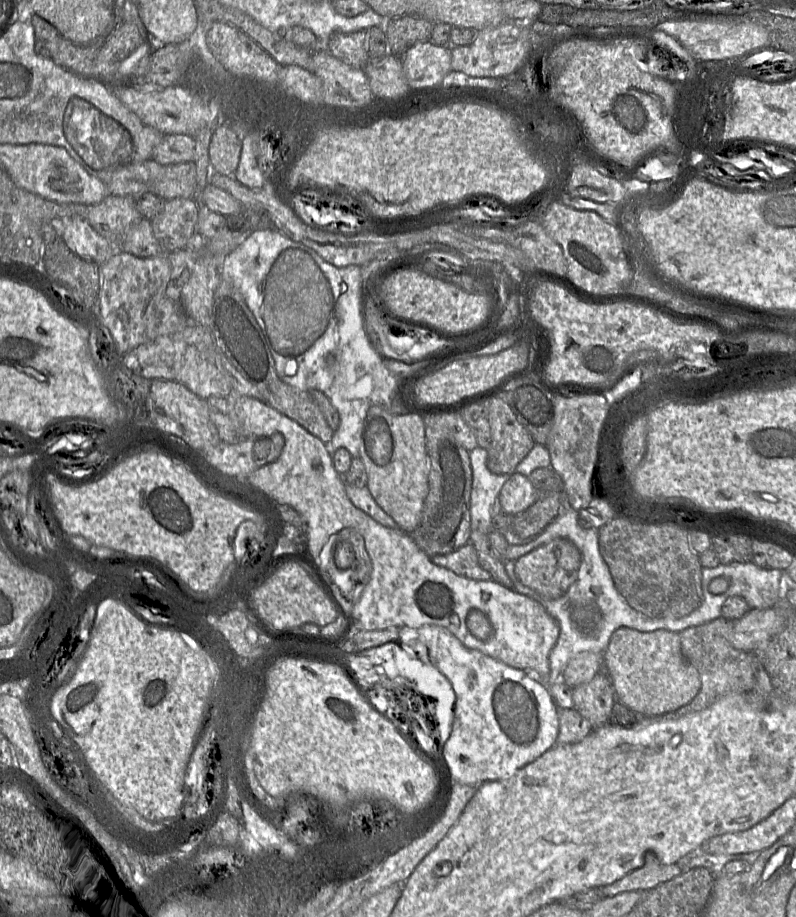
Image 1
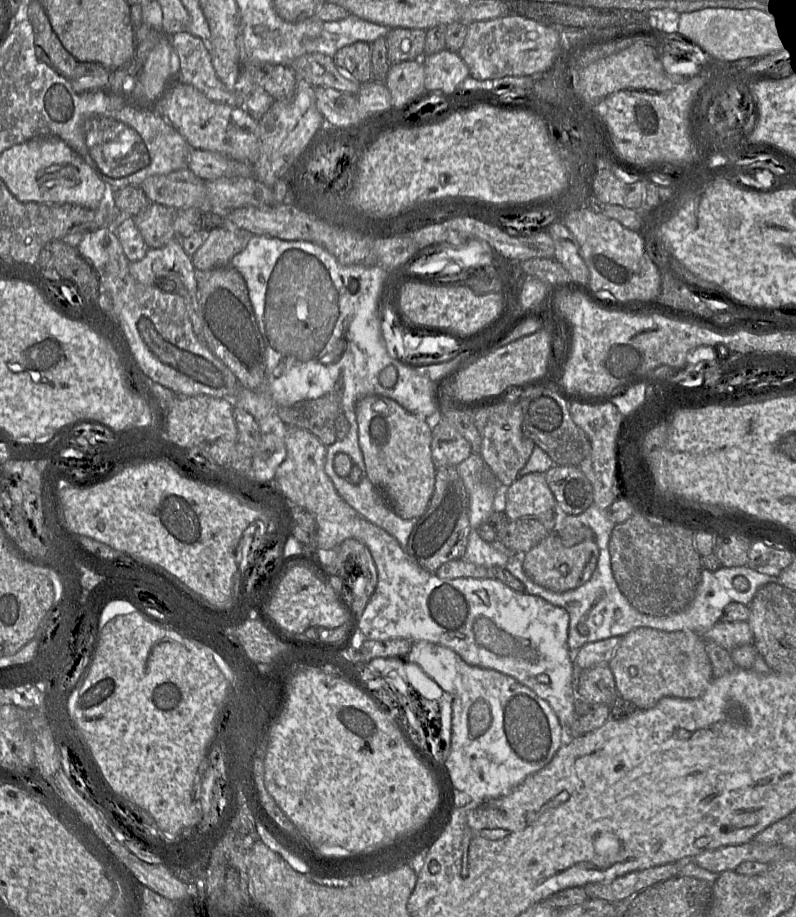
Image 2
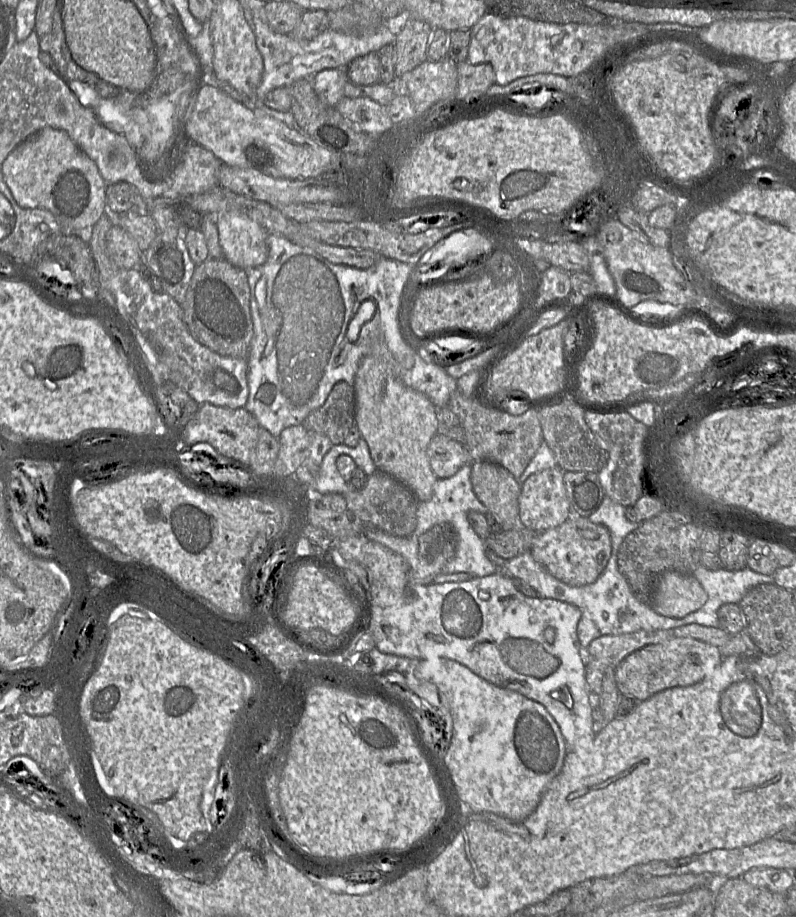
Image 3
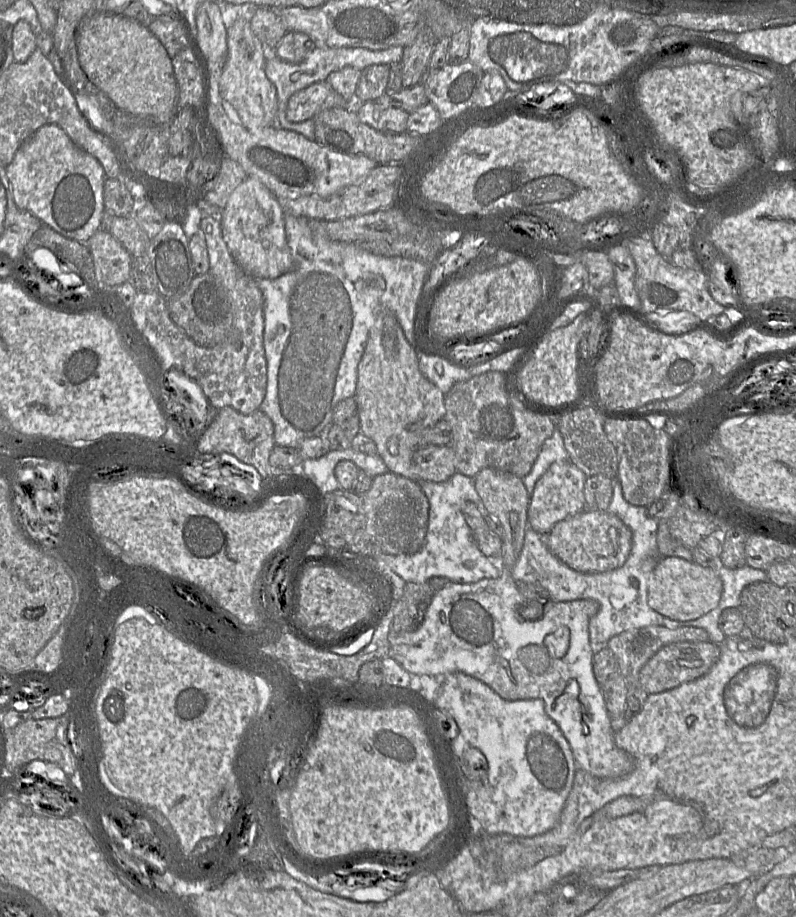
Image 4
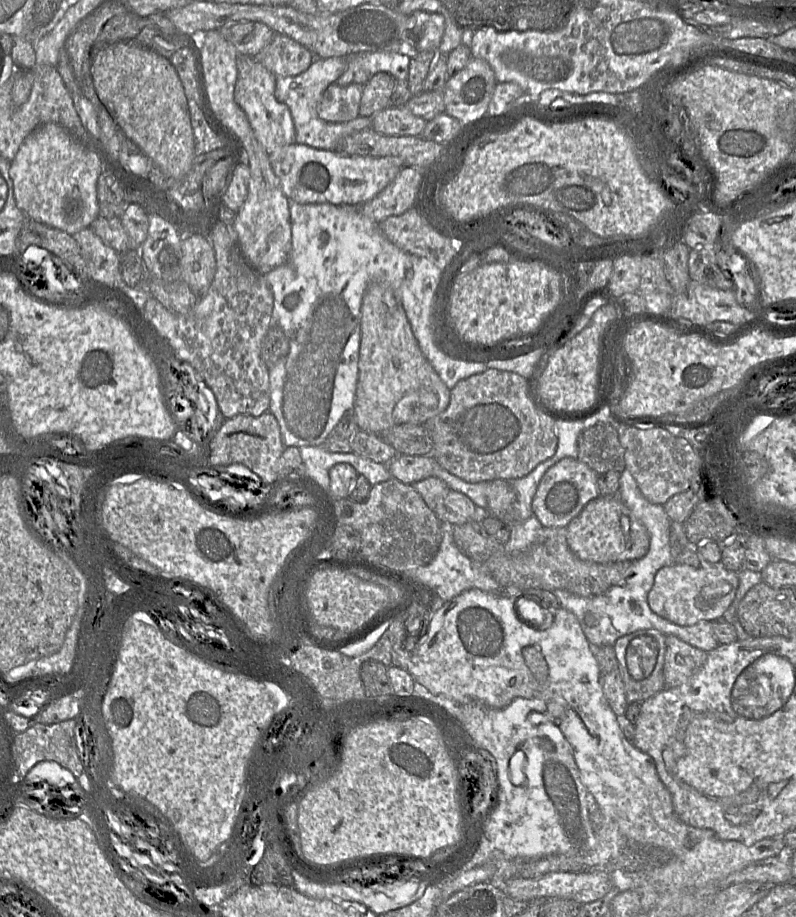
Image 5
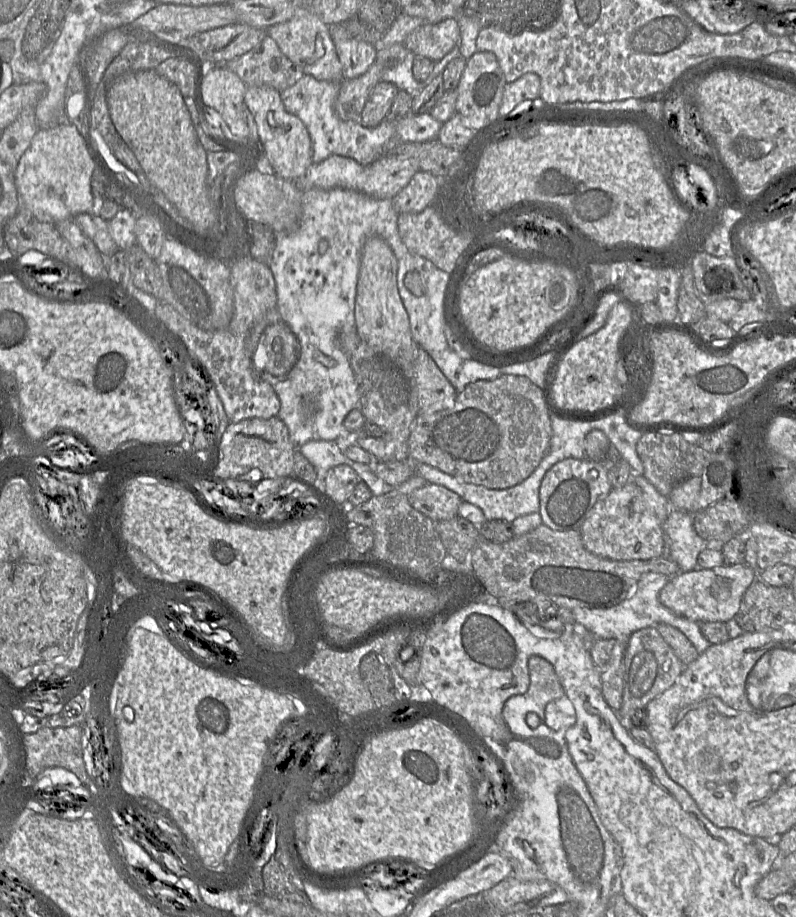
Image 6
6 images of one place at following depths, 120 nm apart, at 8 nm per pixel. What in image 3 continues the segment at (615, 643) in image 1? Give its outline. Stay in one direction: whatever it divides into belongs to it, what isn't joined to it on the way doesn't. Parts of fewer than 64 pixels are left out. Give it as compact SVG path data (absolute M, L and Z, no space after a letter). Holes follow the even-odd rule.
M680 637L650 644L631 653L615 667L616 687L622 695L642 702L666 689L691 686L708 678L722 659L718 647L693 638Z

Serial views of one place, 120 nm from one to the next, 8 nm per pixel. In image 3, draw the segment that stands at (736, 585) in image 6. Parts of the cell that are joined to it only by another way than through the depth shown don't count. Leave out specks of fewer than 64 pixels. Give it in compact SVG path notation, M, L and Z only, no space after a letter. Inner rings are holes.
M665 571L656 582L651 608L660 615L683 618L699 610L708 595L692 573Z

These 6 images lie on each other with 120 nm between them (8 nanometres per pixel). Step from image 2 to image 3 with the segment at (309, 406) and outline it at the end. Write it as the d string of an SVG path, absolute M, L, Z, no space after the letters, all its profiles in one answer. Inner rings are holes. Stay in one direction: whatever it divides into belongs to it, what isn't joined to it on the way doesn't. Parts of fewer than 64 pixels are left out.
M346 381L334 384L325 403L303 421L308 431L329 437L333 445L343 444L354 420L354 387Z

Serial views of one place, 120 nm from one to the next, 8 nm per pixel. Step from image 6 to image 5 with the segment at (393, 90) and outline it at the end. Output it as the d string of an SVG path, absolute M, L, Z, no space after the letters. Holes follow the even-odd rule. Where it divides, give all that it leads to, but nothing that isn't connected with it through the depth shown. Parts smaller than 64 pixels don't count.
M380 72L372 75L363 87L359 115L371 118L389 107L395 81L388 73Z

